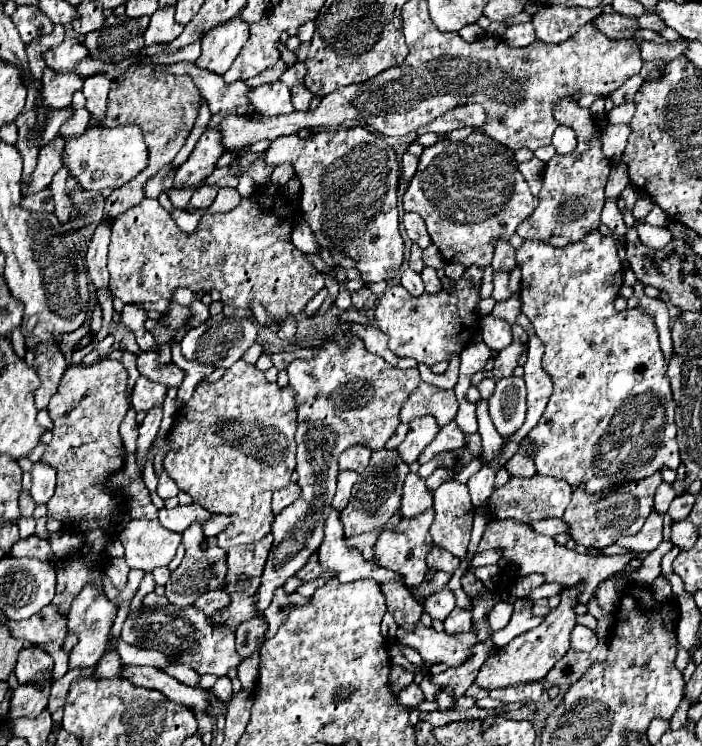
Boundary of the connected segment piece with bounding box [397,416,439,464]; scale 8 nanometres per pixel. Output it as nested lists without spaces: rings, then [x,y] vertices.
[[[433,416],[415,418],[409,424],[407,438],[397,448],[401,460],[407,462],[407,464],[413,464],[419,458],[419,454],[433,442],[433,438],[437,436],[437,432],[439,432],[439,426],[437,426],[437,422],[435,422]]]

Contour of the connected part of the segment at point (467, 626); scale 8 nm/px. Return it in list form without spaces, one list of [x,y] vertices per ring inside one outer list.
[[[457,606],[445,618],[445,632],[447,634],[459,634],[459,632],[469,632],[469,630],[471,630],[471,612]]]

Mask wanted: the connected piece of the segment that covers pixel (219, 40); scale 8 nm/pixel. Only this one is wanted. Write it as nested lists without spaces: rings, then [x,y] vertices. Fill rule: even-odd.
[[[239,16],[221,26],[215,26],[201,40],[203,52],[197,60],[197,66],[211,70],[215,74],[225,74],[247,40],[249,40],[249,22],[241,20]]]

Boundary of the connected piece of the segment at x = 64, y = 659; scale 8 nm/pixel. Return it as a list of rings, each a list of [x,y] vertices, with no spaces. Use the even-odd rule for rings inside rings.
[[[53,604],[45,606],[39,614],[29,620],[7,622],[15,638],[27,638],[29,642],[43,646],[53,656],[53,679],[59,680],[69,670],[69,656],[63,652],[61,644],[65,640],[65,618],[53,610]]]

